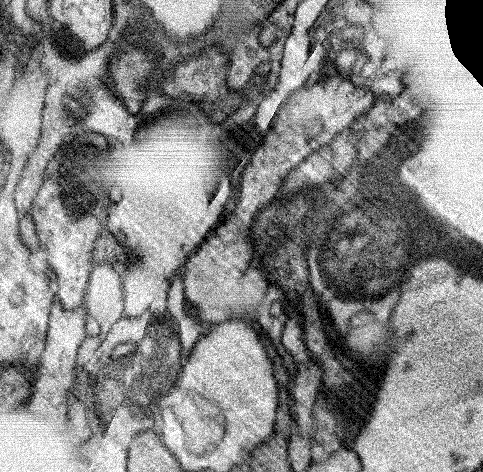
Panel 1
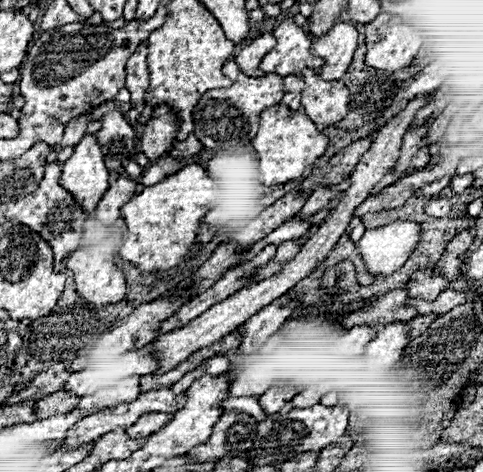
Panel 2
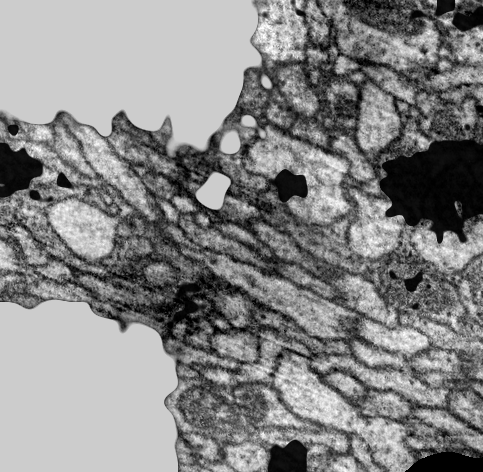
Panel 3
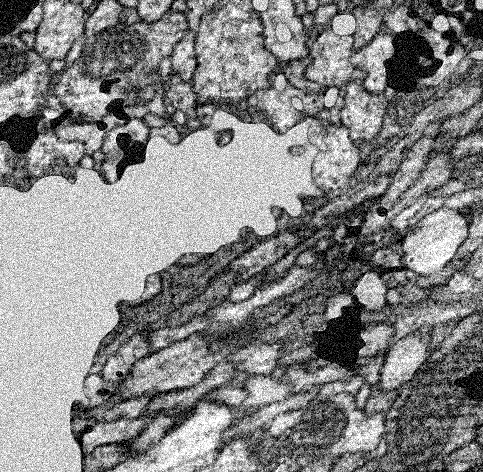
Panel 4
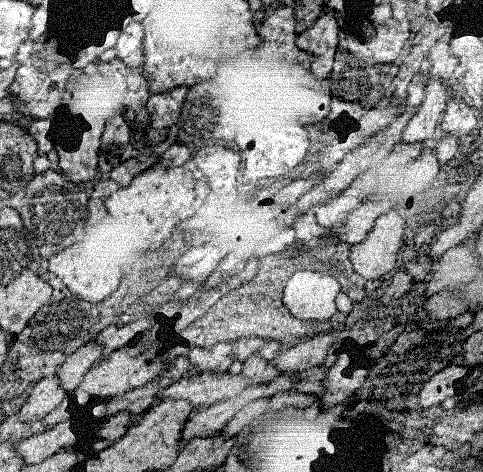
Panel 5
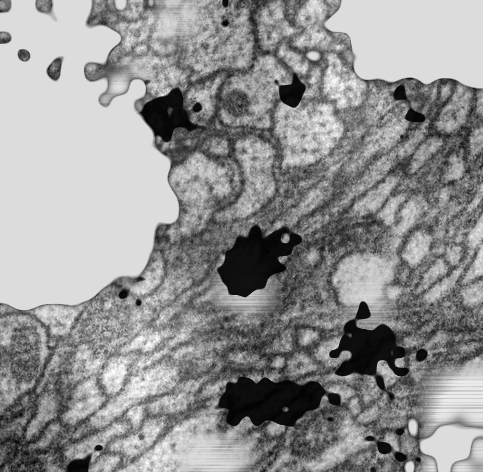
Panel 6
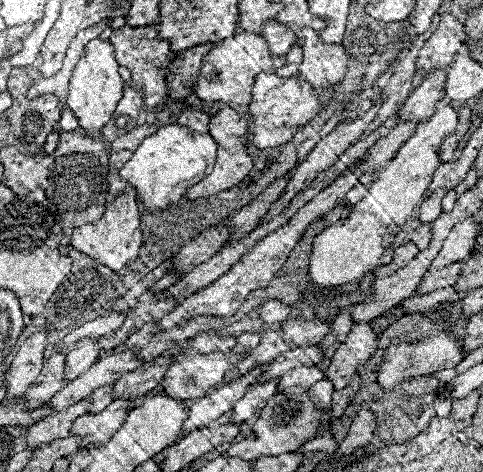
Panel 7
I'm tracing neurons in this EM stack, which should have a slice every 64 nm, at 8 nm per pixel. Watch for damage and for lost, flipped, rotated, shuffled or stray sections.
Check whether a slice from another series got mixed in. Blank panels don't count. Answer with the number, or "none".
1

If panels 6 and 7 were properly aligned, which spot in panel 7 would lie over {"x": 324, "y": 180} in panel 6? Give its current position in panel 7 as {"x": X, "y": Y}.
{"x": 301, "y": 158}

